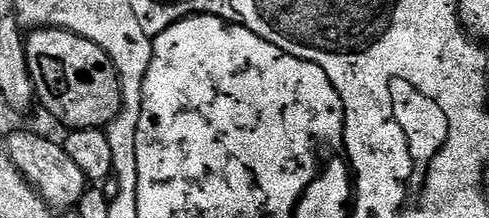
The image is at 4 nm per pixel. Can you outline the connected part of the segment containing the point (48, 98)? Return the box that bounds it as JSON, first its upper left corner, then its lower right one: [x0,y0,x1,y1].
[26,28,123,130]

